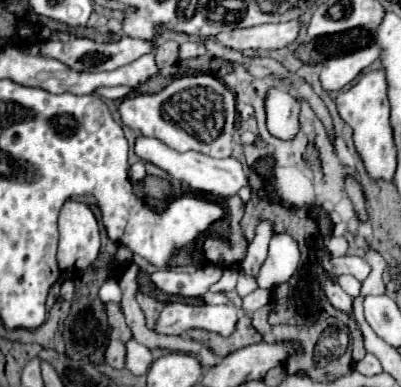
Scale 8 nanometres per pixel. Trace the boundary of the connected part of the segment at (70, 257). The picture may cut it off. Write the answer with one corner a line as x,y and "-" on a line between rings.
67,200
59,214
59,270
83,270
99,254
99,226
91,208
83,202

